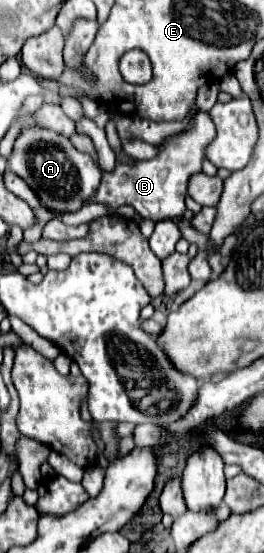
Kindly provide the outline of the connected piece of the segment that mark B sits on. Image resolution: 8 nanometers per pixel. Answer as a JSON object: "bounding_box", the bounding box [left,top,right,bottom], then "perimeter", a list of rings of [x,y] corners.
{"bounding_box":[88,112,214,222],"perimeter":[[[200,112],[196,116],[196,124],[186,134],[176,134],[168,140],[164,140],[162,152],[148,162],[136,162],[134,166],[118,164],[112,174],[104,174],[98,190],[88,202],[98,202],[108,206],[110,210],[116,210],[122,204],[132,204],[136,212],[144,218],[150,218],[152,222],[160,220],[180,220],[186,212],[186,188],[188,178],[202,170],[204,160],[204,148],[214,138],[214,124],[210,122],[210,116],[206,112]]]}

